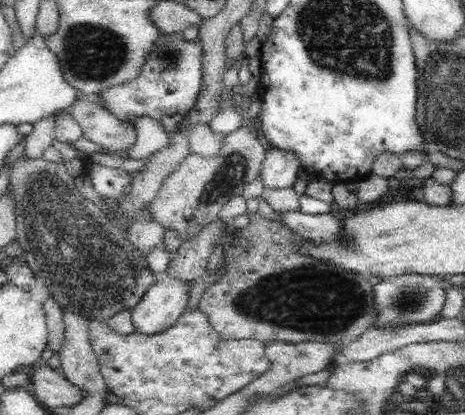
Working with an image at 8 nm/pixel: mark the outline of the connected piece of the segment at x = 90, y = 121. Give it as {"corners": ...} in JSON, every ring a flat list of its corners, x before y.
{"corners":[[82,96,73,102,70,111,80,125,82,136,97,144,102,149,100,153,129,158,127,150,137,139,133,123,115,118,111,112]]}

